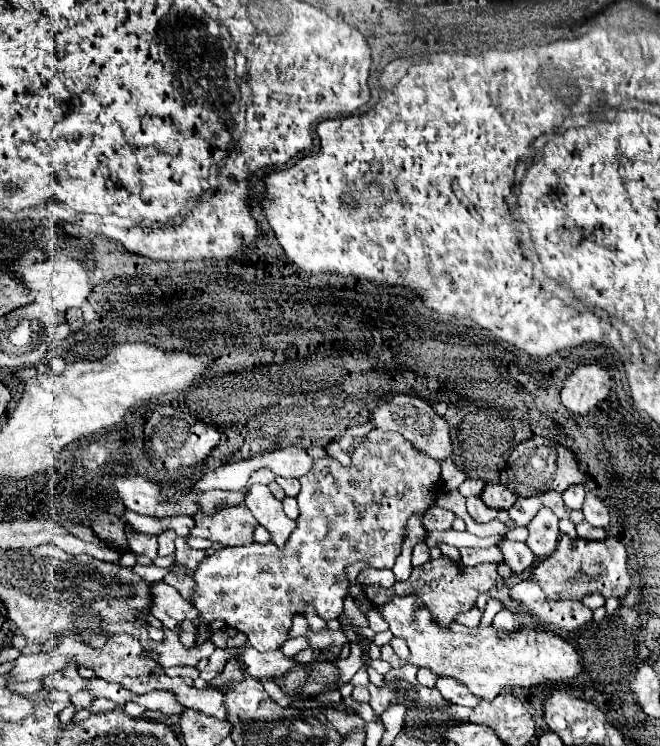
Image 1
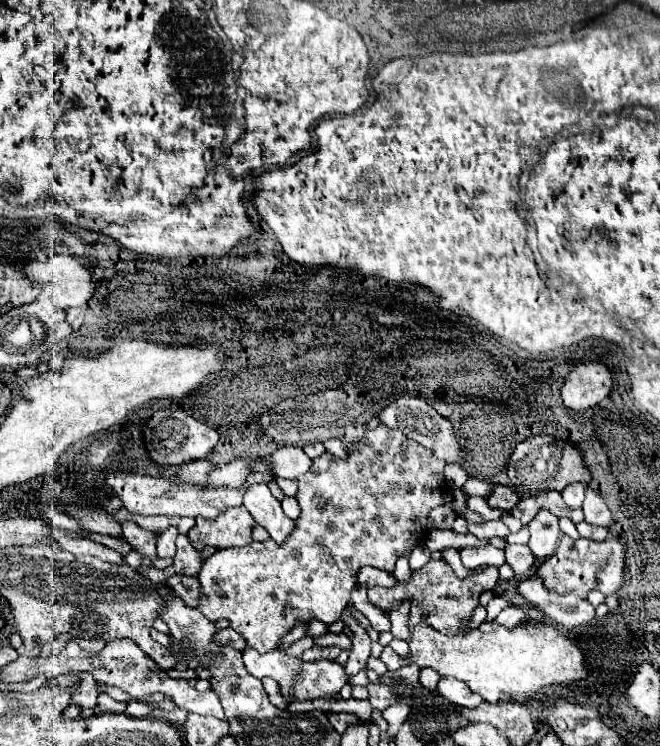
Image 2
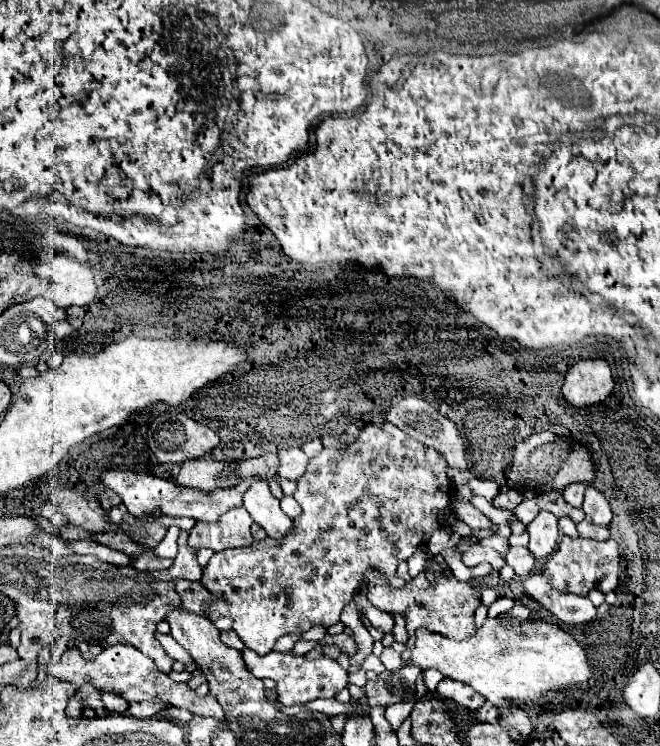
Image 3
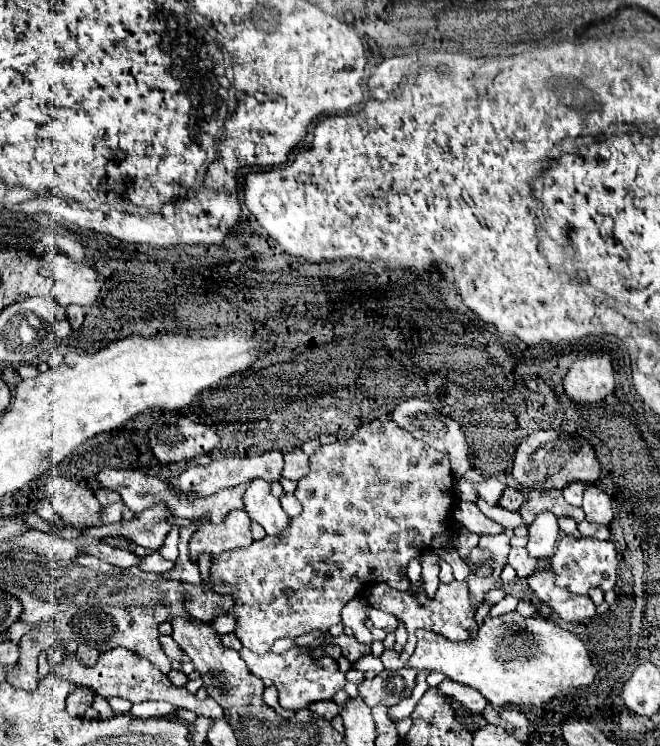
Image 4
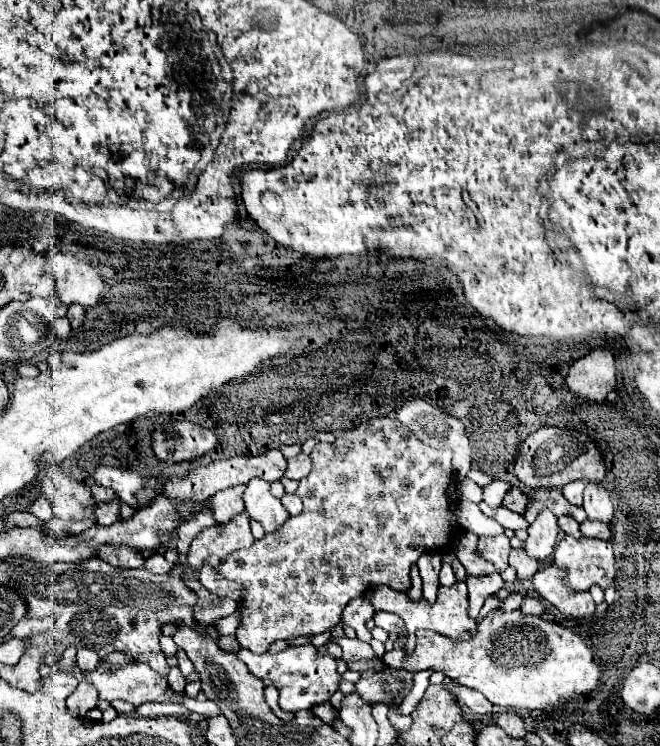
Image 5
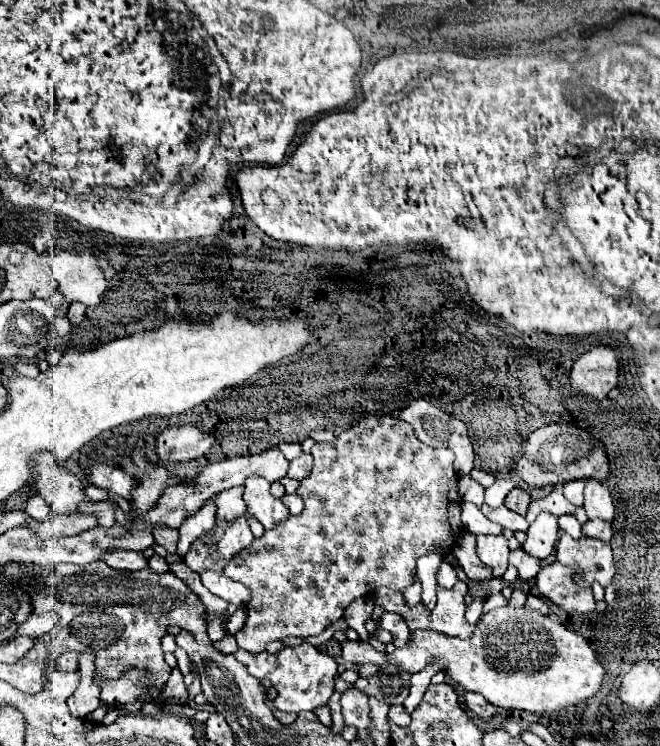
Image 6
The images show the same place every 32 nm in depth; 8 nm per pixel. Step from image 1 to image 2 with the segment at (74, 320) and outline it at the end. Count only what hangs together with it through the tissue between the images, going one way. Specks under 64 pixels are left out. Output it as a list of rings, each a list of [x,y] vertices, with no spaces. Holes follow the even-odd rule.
[[[68,308],[66,310],[66,320],[72,326],[72,330],[78,330],[82,326],[82,318],[84,318],[84,312],[80,308]]]

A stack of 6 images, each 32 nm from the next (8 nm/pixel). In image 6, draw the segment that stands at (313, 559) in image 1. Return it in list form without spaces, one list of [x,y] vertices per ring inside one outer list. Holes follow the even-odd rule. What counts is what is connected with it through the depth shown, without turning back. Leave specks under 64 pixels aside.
[[[368,416],[364,420],[360,420],[354,428],[342,432],[336,436],[334,442],[316,442],[312,448],[312,458],[314,458],[314,468],[312,472],[300,482],[302,486],[298,488],[298,496],[304,500],[304,510],[298,516],[288,516],[288,520],[276,524],[274,532],[264,532],[262,538],[256,538],[252,542],[252,546],[234,554],[228,564],[224,566],[224,576],[242,582],[248,590],[250,590],[250,602],[244,606],[246,610],[246,622],[242,626],[240,632],[236,632],[236,642],[240,648],[248,650],[248,652],[264,652],[268,642],[274,640],[282,640],[288,636],[318,636],[322,634],[328,626],[336,624],[342,618],[344,608],[356,600],[362,598],[366,594],[372,594],[374,588],[378,586],[388,586],[392,590],[402,592],[404,588],[412,586],[414,582],[414,566],[416,560],[424,554],[430,552],[438,552],[438,554],[446,554],[450,552],[452,544],[456,542],[456,538],[462,534],[462,522],[460,522],[460,496],[458,496],[458,476],[454,472],[452,466],[452,452],[448,452],[446,448],[432,448],[424,442],[420,442],[410,424],[404,424],[400,418],[392,418],[392,416]]]

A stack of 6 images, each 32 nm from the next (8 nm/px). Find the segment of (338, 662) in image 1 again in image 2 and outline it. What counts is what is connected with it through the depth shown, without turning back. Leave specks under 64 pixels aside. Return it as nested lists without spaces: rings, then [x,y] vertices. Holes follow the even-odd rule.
[[[348,612],[342,614],[342,620],[344,620],[344,622],[350,626],[350,630],[354,632],[354,638],[352,638],[354,644],[352,644],[352,650],[350,650],[350,658],[348,658],[346,664],[342,664],[346,676],[350,678],[350,676],[354,676],[356,672],[360,672],[360,670],[366,668],[366,660],[368,660],[368,656],[370,656],[370,638],[366,636],[364,628],[358,626],[358,622],[356,622]]]

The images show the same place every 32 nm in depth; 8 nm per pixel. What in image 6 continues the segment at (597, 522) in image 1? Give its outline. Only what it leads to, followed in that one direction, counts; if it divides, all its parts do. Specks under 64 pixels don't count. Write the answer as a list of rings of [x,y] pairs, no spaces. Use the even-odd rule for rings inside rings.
[[[588,480],[584,488],[584,510],[590,520],[606,520],[614,518],[614,504],[608,488],[598,480]]]

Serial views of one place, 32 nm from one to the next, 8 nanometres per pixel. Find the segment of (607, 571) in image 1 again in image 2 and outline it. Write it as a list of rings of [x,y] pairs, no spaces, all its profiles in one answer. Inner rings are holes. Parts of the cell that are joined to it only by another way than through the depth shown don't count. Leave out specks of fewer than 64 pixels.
[[[562,536],[556,552],[546,558],[538,570],[536,578],[542,580],[544,588],[550,594],[556,596],[580,596],[586,598],[588,592],[598,590],[604,596],[616,594],[626,586],[626,562],[624,562],[624,546],[616,538],[608,538],[604,542],[594,542],[594,540],[572,540],[568,536]]]

